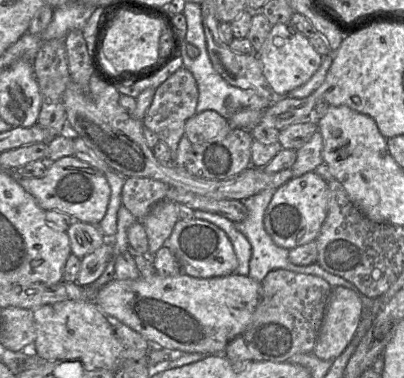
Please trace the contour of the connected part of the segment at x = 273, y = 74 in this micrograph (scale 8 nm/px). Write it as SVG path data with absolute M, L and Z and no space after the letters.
M290 23L273 25L256 55L262 64L262 72L266 81L278 95L286 95L305 84L319 69L323 58L310 44L309 38Z

